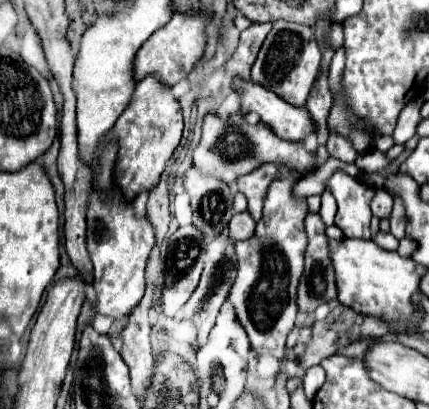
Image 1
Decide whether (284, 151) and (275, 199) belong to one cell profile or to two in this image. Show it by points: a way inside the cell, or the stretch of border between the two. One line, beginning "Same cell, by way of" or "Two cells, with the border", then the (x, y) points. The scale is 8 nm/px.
Two cells, with the border (279, 167), (284, 165), (288, 168), (293, 169), (293, 171), (300, 171), (303, 173), (307, 171), (310, 172)

